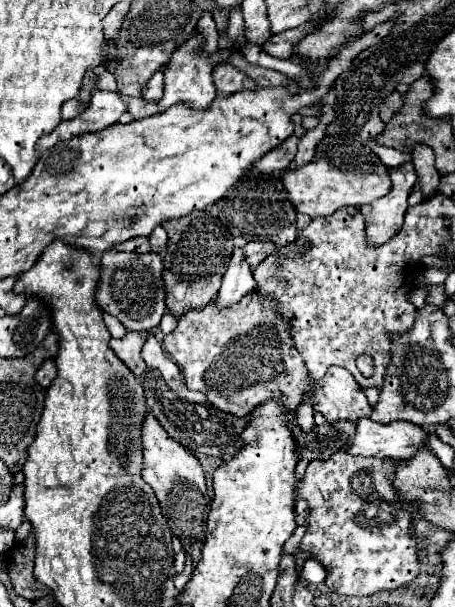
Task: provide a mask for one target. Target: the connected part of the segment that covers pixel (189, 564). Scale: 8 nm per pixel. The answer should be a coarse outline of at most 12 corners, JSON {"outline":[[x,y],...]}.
{"outline":[[186,553],[184,570],[175,576],[174,585],[183,590],[193,572],[193,560]]}

